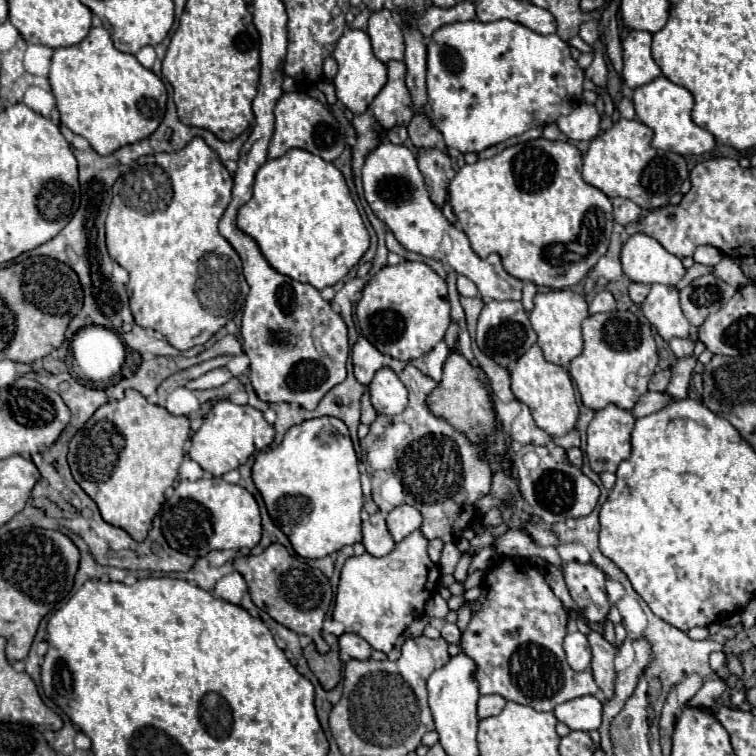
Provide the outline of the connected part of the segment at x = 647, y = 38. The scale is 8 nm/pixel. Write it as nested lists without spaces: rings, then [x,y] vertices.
[[[632,30],[622,42],[622,80],[624,86],[628,86],[630,90],[636,90],[638,86],[644,86],[660,76],[660,68],[650,54],[650,44],[652,34],[640,30]]]

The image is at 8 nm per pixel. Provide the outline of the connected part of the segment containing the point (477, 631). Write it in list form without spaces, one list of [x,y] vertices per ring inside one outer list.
[[[504,558],[496,566],[490,566],[482,580],[482,596],[472,604],[472,620],[460,642],[460,648],[478,664],[476,680],[480,684],[480,694],[498,694],[538,712],[552,712],[558,704],[578,696],[594,696],[600,688],[594,682],[592,672],[574,672],[566,662],[562,640],[568,632],[568,622],[568,614],[558,596],[554,596],[552,588],[546,584],[544,572],[530,560]]]

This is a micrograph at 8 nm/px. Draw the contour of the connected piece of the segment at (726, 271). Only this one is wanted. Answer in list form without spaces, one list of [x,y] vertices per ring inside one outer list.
[[[726,256],[722,258],[720,264],[716,264],[712,268],[712,274],[718,276],[720,280],[728,282],[730,286],[736,286],[736,288],[742,288],[748,282],[748,278],[742,274],[742,268],[738,264],[734,264],[732,258],[726,258]]]

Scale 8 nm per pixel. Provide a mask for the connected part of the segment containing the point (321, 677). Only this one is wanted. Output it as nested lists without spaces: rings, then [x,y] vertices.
[[[308,644],[304,648],[304,658],[308,660],[310,670],[316,674],[316,678],[322,684],[324,690],[332,690],[340,682],[342,662],[338,660],[338,654],[336,652],[328,652],[328,654],[322,656],[314,648],[314,644]]]

